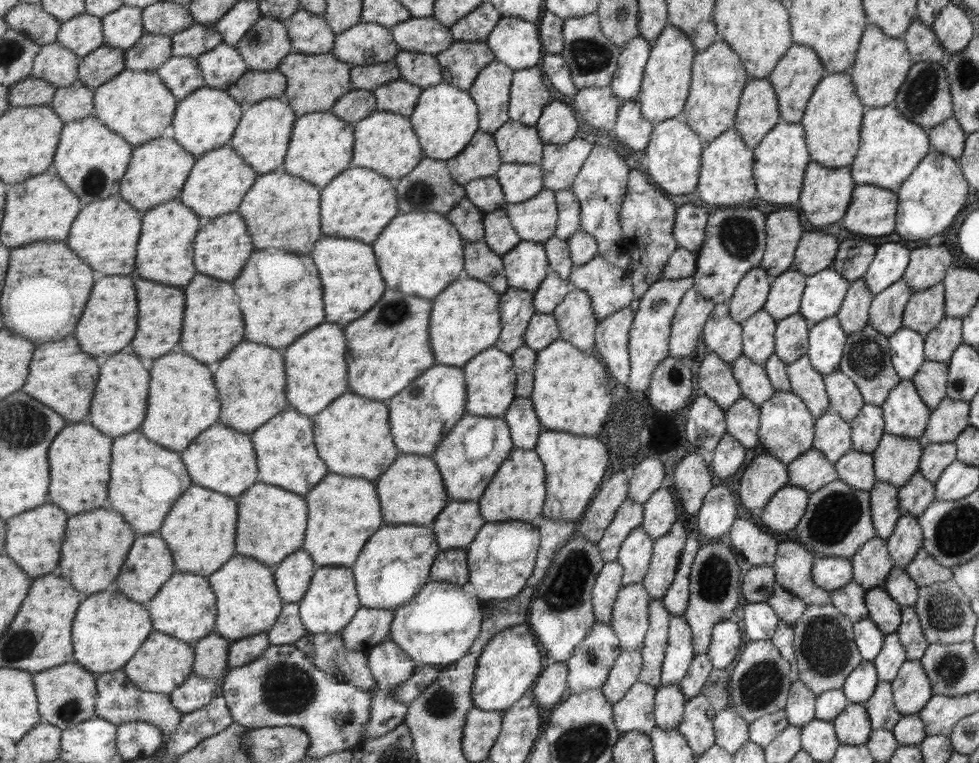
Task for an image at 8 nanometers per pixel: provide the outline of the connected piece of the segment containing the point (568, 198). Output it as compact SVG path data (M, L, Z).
M572 189L557 191L556 201L560 210L556 236L569 240L576 232L582 229L581 205Z

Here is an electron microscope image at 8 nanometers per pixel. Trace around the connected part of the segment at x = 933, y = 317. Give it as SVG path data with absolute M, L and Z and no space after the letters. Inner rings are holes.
M941 282L911 293L905 303L901 327L924 336L944 317L944 288Z

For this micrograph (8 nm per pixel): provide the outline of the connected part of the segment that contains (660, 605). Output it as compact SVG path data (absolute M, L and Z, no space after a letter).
M662 599L650 601L650 627L646 634L644 648L644 670L640 681L659 687L662 684L664 660L669 646L670 620L672 614Z

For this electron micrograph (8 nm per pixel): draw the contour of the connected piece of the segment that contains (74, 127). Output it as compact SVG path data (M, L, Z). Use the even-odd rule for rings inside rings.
M94 114L66 123L60 138L54 168L85 205L120 194L135 146L123 135L111 130Z

